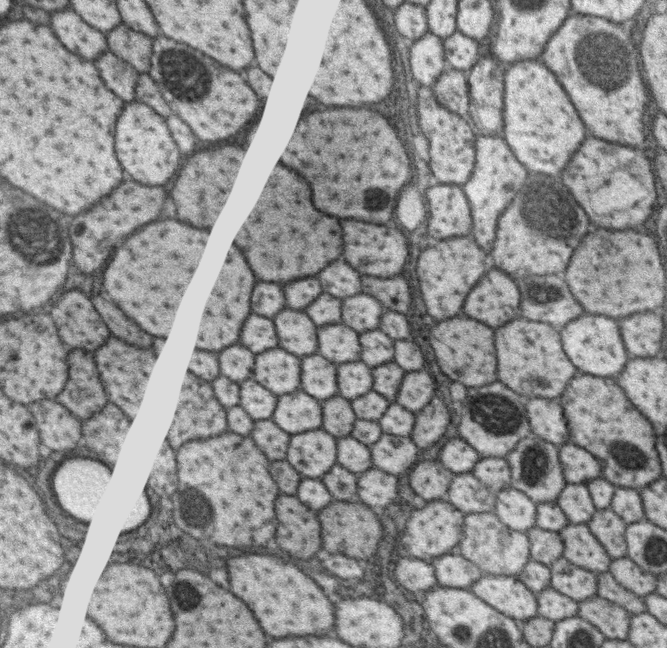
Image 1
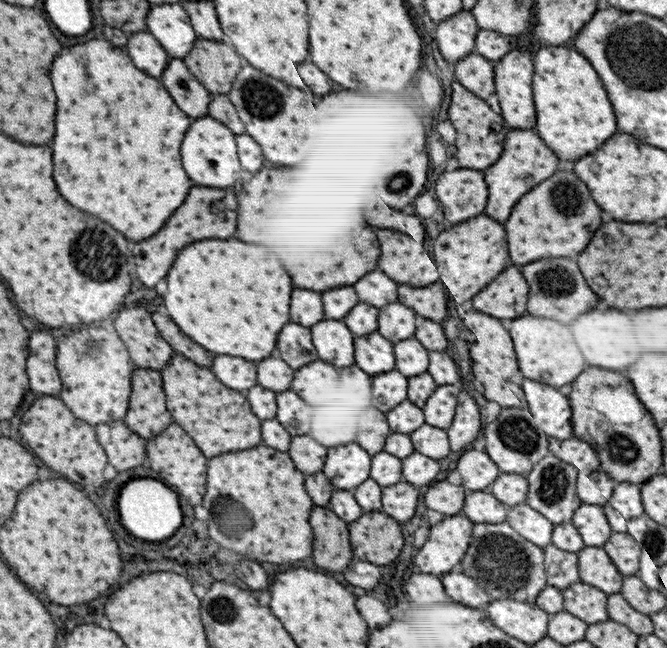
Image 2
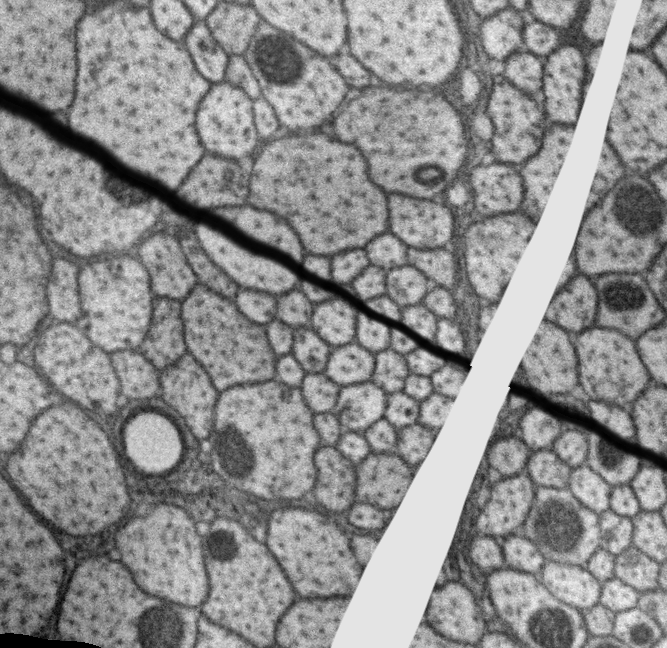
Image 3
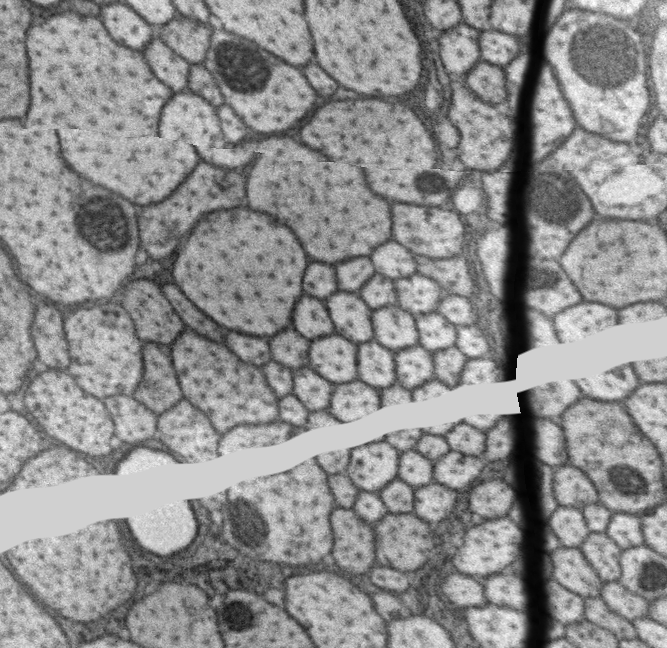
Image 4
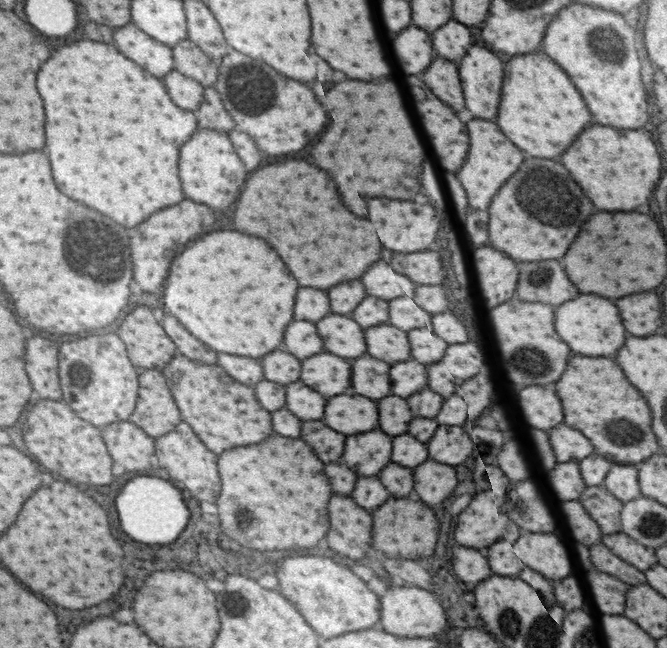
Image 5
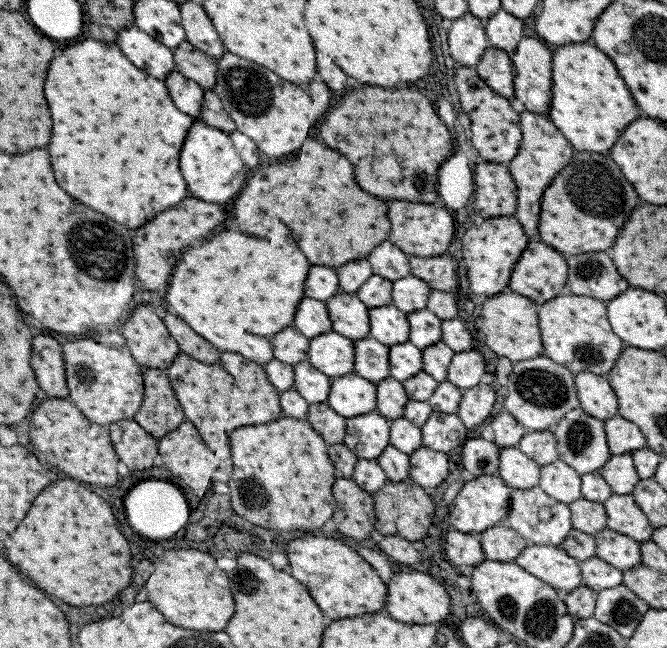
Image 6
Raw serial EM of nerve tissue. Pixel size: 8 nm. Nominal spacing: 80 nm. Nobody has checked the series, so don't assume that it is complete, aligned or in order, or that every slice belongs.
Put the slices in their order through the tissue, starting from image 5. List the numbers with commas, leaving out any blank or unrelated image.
5, 6, 1, 4, 3, 2

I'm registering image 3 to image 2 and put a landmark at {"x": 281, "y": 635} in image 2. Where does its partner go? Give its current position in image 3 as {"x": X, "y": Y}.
{"x": 278, "y": 573}

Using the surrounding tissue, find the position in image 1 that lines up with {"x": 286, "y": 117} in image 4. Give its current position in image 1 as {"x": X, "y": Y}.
{"x": 234, "y": 123}

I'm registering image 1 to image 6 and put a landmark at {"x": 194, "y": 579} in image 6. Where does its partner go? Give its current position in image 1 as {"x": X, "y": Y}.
{"x": 134, "y": 594}

